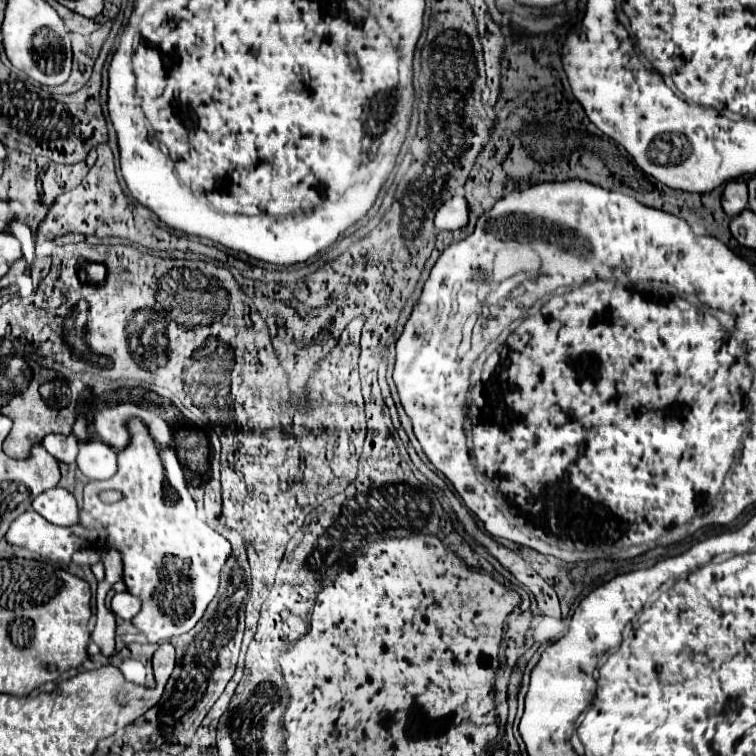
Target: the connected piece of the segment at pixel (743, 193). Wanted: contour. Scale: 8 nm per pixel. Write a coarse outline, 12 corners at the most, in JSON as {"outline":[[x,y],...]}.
{"outline":[[747,185],[725,187],[721,205],[729,217],[747,207]]}

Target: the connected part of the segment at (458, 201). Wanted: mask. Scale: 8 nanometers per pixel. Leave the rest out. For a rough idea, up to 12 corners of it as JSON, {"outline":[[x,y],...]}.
{"outline":[[455,195],[437,209],[435,229],[467,225],[467,201]]}

